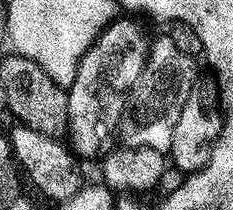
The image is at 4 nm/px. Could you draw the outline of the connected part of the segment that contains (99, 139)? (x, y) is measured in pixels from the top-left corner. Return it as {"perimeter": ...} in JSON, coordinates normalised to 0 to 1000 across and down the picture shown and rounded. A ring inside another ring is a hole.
{"perimeter":[[[502,86],[433,143],[412,195],[378,224],[369,257],[335,295],[335,352],[318,352],[318,390],[283,424],[292,448],[283,667],[305,719],[348,767],[451,738],[468,700],[464,662],[485,662],[498,590],[532,519],[541,443],[592,371],[618,281],[635,262],[644,171],[618,157],[614,124],[584,100],[597,90],[532,90],[549,95]]]}

